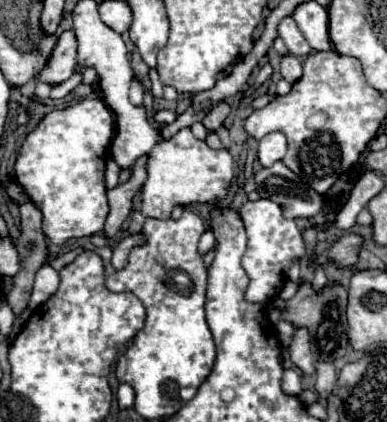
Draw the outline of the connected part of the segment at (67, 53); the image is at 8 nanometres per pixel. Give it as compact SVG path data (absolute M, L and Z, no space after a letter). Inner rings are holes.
M71 29L63 31L57 47L53 49L53 57L49 59L49 65L39 73L39 79L51 85L67 81L77 67L77 39Z

